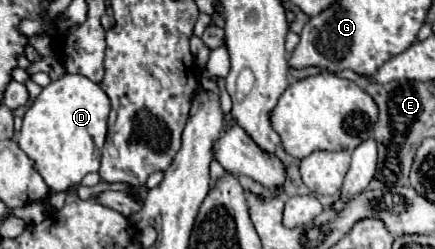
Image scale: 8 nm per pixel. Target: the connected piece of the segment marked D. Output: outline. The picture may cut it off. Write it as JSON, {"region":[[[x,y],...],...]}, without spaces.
{"region":[[[64,75],[44,87],[26,109],[18,147],[34,161],[34,167],[52,191],[66,191],[78,185],[84,175],[98,171],[108,113],[110,99],[100,85],[82,75]]]}

